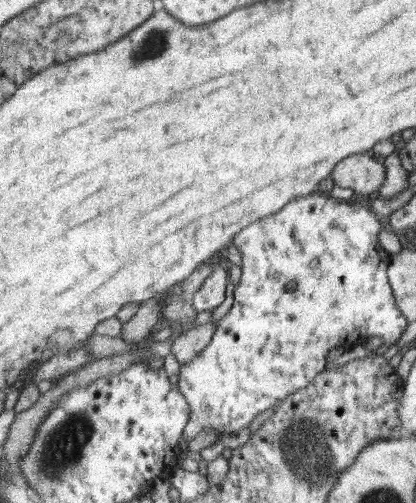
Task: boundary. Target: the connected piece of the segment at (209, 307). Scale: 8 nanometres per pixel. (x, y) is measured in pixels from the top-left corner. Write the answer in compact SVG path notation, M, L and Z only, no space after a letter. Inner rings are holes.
M214 264L214 273L204 282L202 289L196 292L190 298L194 307L202 313L202 311L214 311L218 309L224 299L226 299L226 285L228 285L228 273L224 267Z

